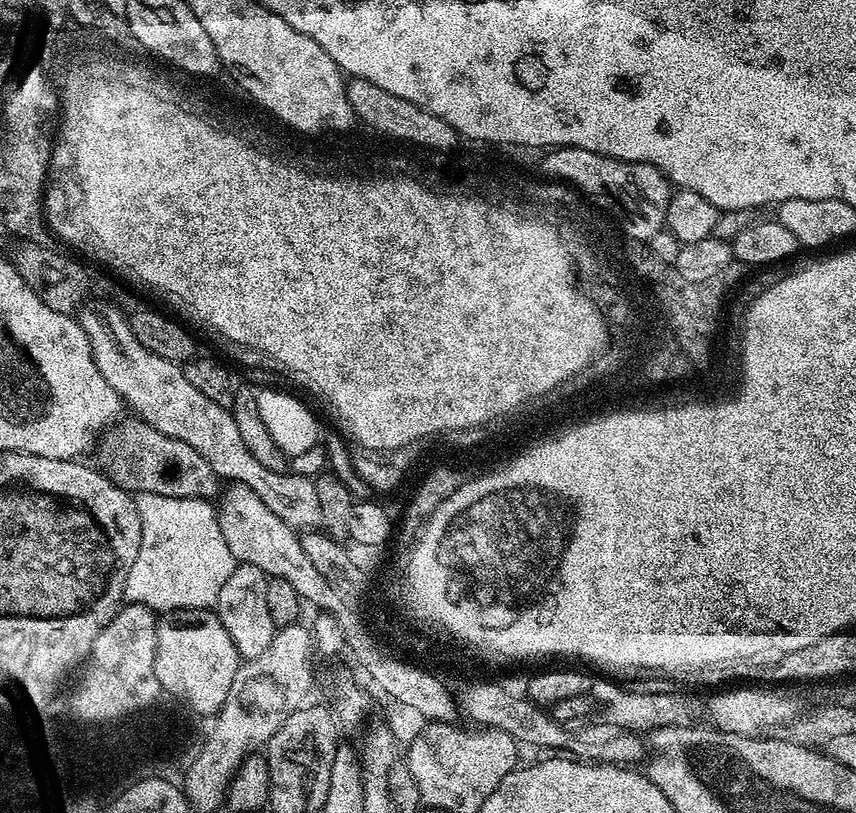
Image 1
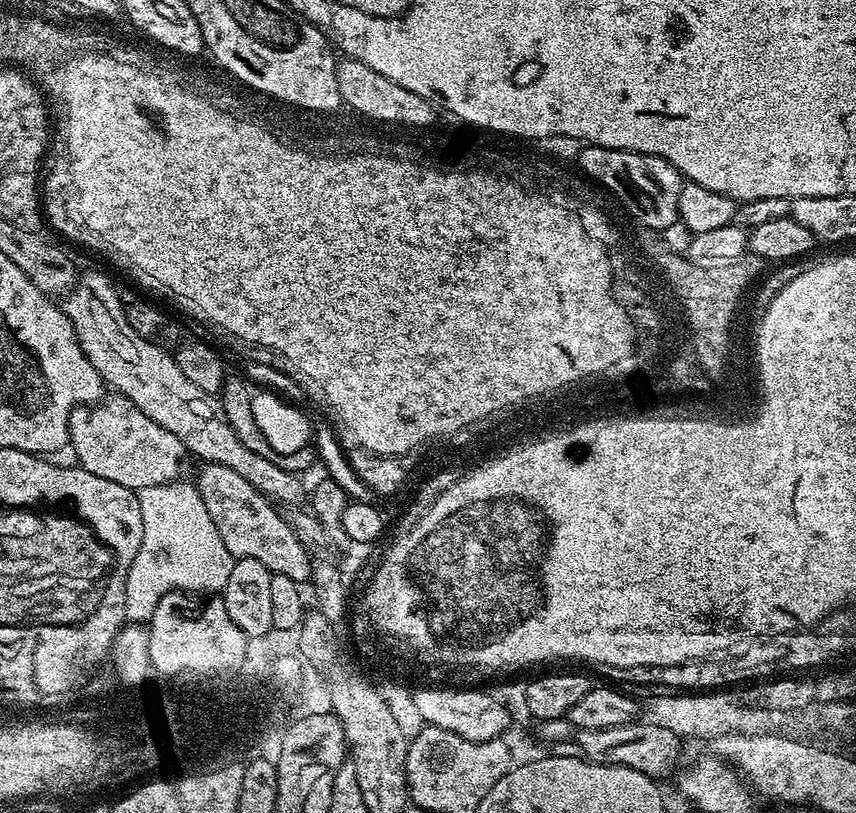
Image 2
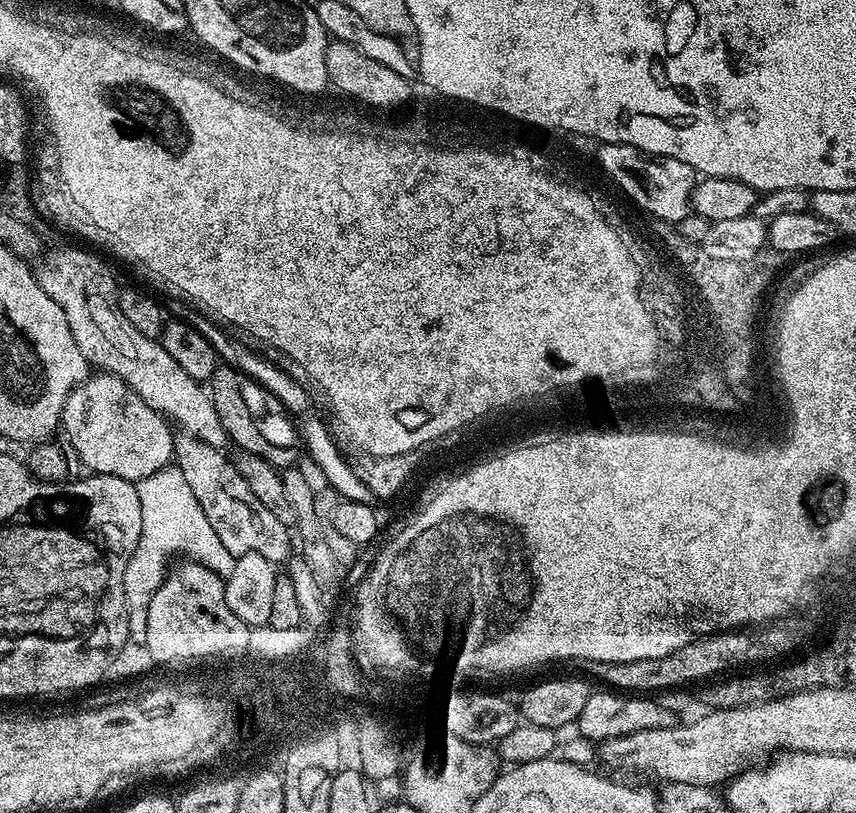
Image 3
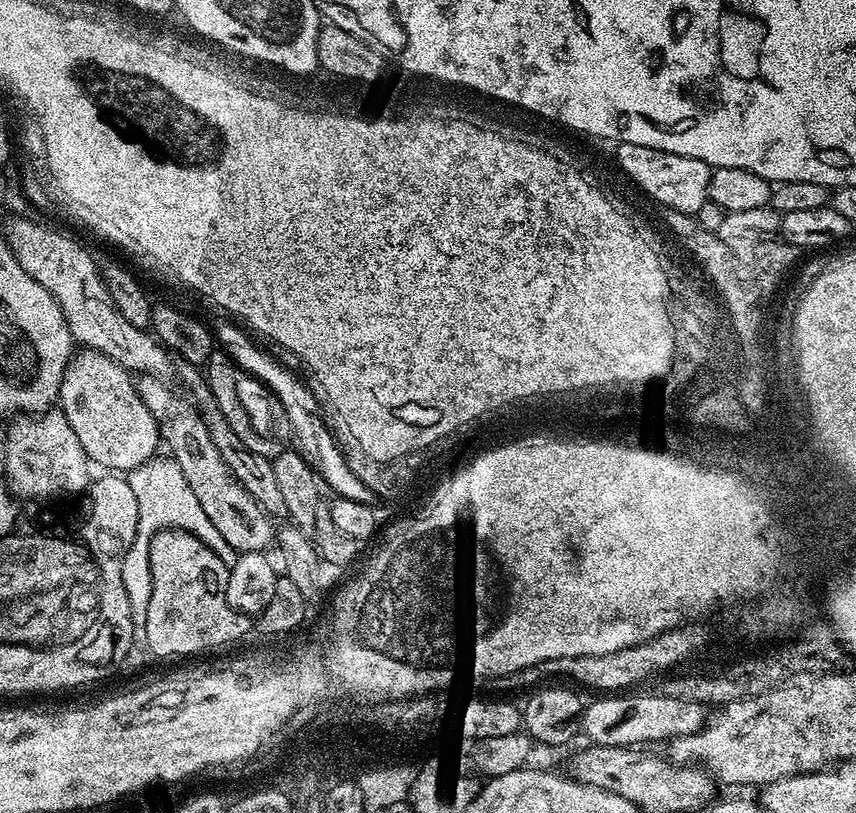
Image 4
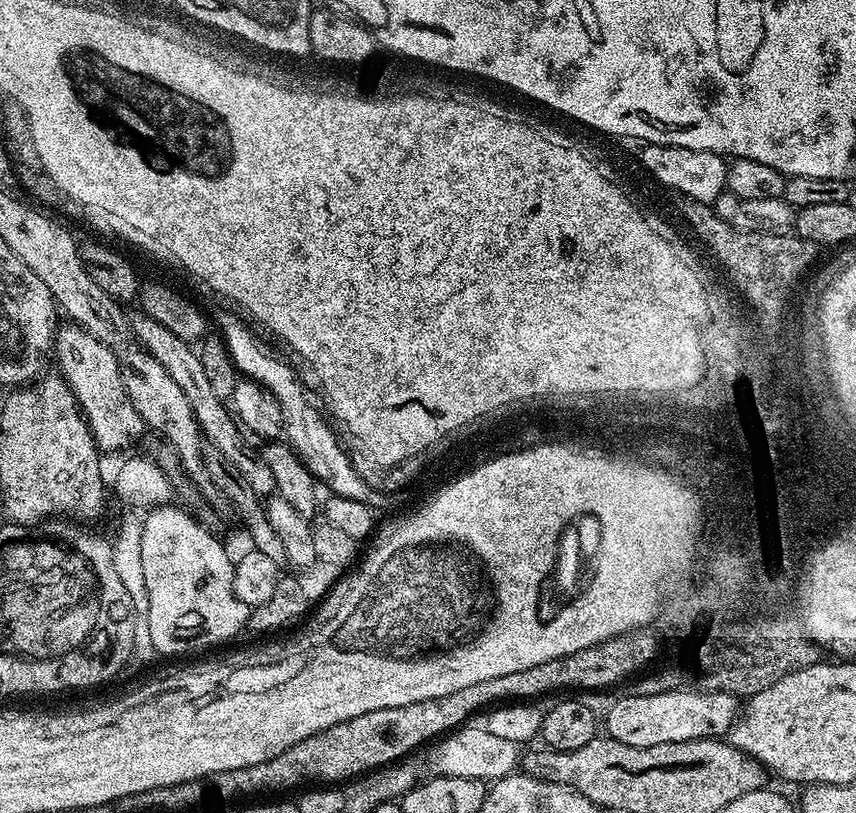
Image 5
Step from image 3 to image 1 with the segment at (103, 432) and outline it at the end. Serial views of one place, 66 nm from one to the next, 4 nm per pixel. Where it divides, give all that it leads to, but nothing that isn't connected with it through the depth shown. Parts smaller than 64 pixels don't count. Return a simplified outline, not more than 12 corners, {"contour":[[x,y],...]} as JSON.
{"contour":[[121,419],[98,464],[129,494],[217,495],[194,446]]}

